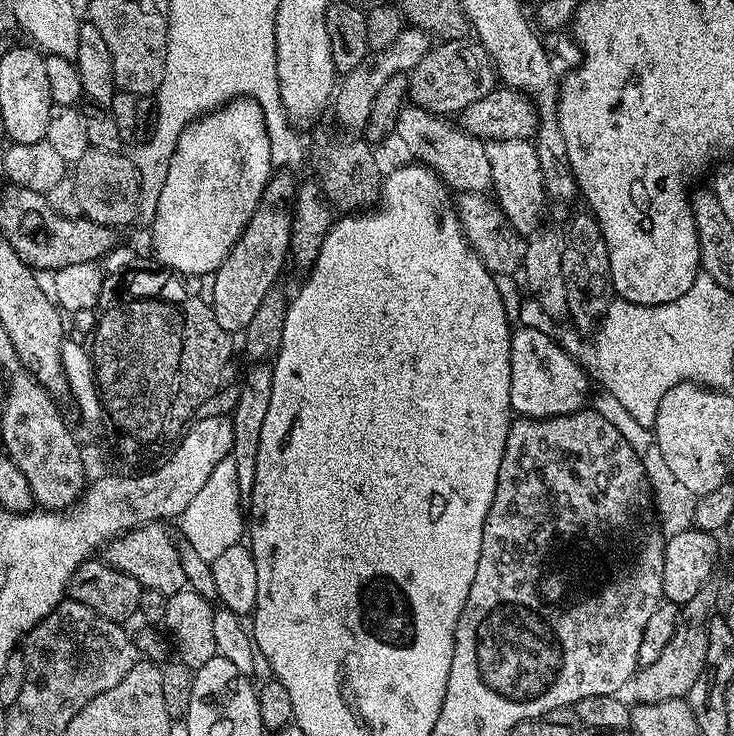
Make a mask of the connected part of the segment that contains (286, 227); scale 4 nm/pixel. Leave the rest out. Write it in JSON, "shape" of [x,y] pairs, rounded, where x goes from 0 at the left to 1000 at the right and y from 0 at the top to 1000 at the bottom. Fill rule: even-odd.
{"shape":[[[387,231],[372,238],[360,260],[358,272],[332,308],[332,317],[287,376],[286,417],[292,432],[297,432],[297,443],[312,454],[331,452],[341,432],[346,432],[357,405],[362,405],[362,394],[377,390],[380,380],[376,379],[387,364],[387,348],[390,353],[398,334],[399,289],[394,279],[402,273],[406,260],[406,245],[398,239],[402,238]],[[387,277],[392,277],[392,283]]]}

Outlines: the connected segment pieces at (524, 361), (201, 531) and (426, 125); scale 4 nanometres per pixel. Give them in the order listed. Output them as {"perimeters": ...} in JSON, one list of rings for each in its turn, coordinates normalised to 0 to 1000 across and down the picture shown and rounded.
{"perimeters":[[[[704,444],[695,465],[695,546],[699,561],[722,571],[789,560],[801,543],[804,511],[748,452]]],[[[316,621],[304,624],[286,644],[277,664],[245,702],[248,711],[249,732],[266,746],[281,764],[287,765],[304,749],[328,738],[330,723],[335,720],[335,709],[330,707],[327,690],[330,675],[324,666],[324,639]]],[[[557,140],[541,156],[537,185],[538,189],[545,189],[546,198],[561,211],[557,213],[563,219],[587,228],[612,257],[627,255],[628,262],[663,262],[669,257],[668,220],[662,216],[661,192],[634,179],[625,167],[593,158],[590,152],[582,152],[569,143]]]]}

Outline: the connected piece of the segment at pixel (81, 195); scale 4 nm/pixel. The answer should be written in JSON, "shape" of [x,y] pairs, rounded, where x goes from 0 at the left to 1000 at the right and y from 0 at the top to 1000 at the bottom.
{"shape":[[[121,200],[101,224],[95,243],[106,258],[106,280],[119,299],[159,307],[187,298],[191,285],[191,238],[184,216],[163,207]]]}

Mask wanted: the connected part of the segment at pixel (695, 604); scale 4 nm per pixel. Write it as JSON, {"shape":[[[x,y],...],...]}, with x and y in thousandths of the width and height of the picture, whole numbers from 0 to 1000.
{"shape":[[[970,796],[959,798],[946,807],[946,813],[940,813],[940,818],[929,822],[918,867],[913,867],[892,899],[876,904],[856,925],[854,944],[861,944],[866,957],[913,954],[936,947],[940,932],[951,927],[951,916],[956,916],[962,905],[962,878],[967,874],[967,845],[977,830],[974,826],[975,804]]]}

